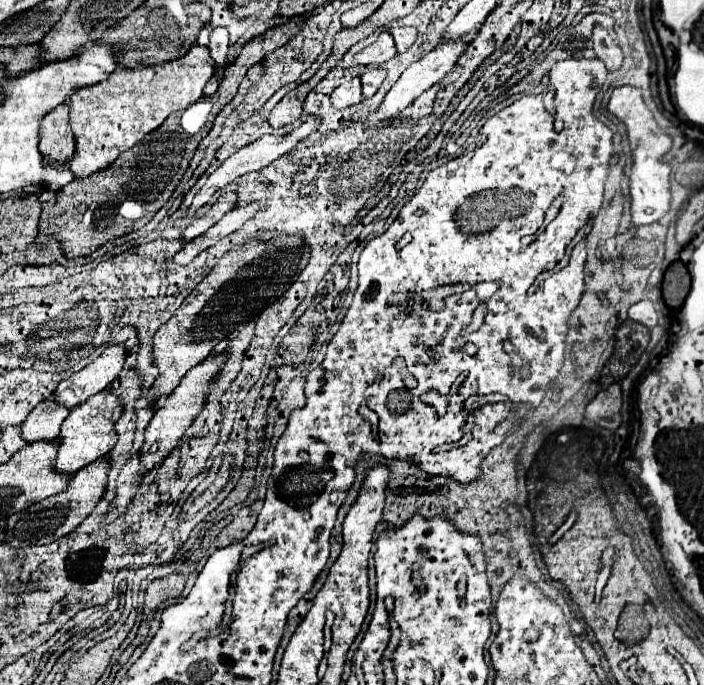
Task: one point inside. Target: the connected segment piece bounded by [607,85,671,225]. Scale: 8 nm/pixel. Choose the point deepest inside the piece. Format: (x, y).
(649, 190)

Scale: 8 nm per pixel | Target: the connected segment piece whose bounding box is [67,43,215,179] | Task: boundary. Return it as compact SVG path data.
M195 43L181 59L163 61L159 65L139 65L135 69L117 67L107 81L75 89L69 97L69 125L75 135L75 153L71 161L67 161L67 169L75 173L75 179L105 169L119 153L131 149L149 131L157 129L167 115L195 103L213 73L215 61L211 61L209 49Z

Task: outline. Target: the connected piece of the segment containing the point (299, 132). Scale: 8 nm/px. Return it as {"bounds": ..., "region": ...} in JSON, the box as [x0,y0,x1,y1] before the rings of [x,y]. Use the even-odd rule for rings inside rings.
{"bounds":[185,115,321,219],"region":[[[307,115],[305,121],[303,121],[297,129],[293,129],[291,133],[287,133],[287,135],[277,135],[277,137],[275,137],[275,135],[263,135],[263,137],[259,137],[257,141],[253,141],[253,143],[241,147],[237,153],[233,153],[229,159],[225,159],[225,161],[223,161],[223,163],[221,163],[221,165],[219,165],[219,167],[207,177],[207,183],[199,189],[199,193],[195,195],[191,207],[187,207],[187,211],[185,211],[185,219],[191,219],[191,217],[197,213],[197,209],[201,209],[203,205],[207,205],[207,203],[211,201],[213,193],[221,191],[223,187],[227,187],[229,183],[233,183],[237,177],[245,175],[245,173],[251,173],[251,171],[259,171],[259,169],[263,169],[265,165],[273,163],[275,159],[279,159],[281,155],[285,155],[289,149],[293,149],[301,139],[305,139],[307,135],[311,135],[319,125],[321,125],[321,119],[319,119],[317,115]]]}

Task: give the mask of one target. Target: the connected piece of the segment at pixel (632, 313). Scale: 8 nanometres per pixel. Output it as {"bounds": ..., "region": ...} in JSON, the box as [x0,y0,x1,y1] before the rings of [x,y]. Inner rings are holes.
{"bounds":[629,299,657,327],"region":[[[643,299],[635,305],[631,305],[629,307],[629,319],[643,323],[645,327],[655,327],[657,325],[657,313],[655,313],[653,303],[649,299]]]}

